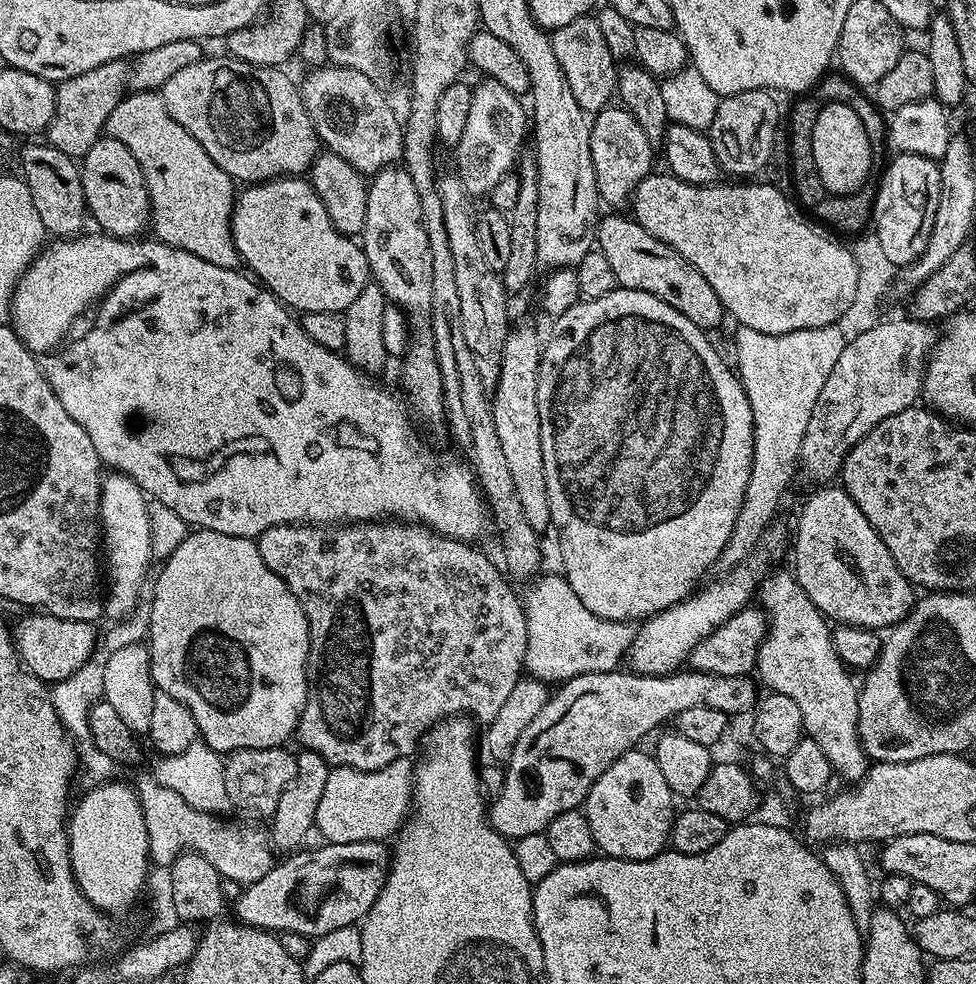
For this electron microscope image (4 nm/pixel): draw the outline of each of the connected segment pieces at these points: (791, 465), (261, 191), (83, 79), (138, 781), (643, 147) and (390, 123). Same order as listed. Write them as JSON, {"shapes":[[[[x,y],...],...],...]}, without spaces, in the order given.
{"shapes":[[[[836,324],[810,330],[794,330],[790,334],[762,334],[743,326],[735,330],[734,368],[750,402],[754,422],[754,458],[742,510],[714,565],[715,571],[718,570],[717,573],[720,574],[745,563],[763,539],[764,531],[775,521],[772,519],[776,516],[776,507],[779,506],[792,475],[798,472],[802,438],[806,434],[810,414],[846,343],[846,335]]],[[[277,176],[275,180],[252,182],[241,188],[244,189],[239,189],[232,206],[232,241],[243,267],[281,304],[297,313],[343,313],[370,283],[366,254],[353,237],[342,235],[330,222],[326,206],[311,183],[300,176]]],[[[127,59],[111,60],[102,66],[94,66],[94,70],[86,70],[86,74],[59,81],[55,85],[54,114],[46,129],[47,143],[62,150],[62,154],[83,158],[86,150],[90,150],[90,146],[94,146],[94,142],[105,135],[114,106],[118,106],[118,102],[126,95],[129,71]]],[[[151,771],[138,773],[136,777],[131,777],[130,783],[136,790],[136,796],[140,799],[142,806],[142,814],[146,818],[148,859],[155,867],[157,864],[164,870],[171,869],[172,861],[176,859],[181,849],[185,848],[202,854],[206,858],[206,862],[210,862],[210,866],[214,866],[216,875],[225,881],[233,880],[234,883],[240,884],[239,886],[247,886],[258,882],[274,865],[274,857],[272,858],[274,849],[269,833],[265,829],[263,832],[262,829],[255,828],[252,824],[239,824],[236,820],[224,820],[228,818],[223,815],[195,809],[194,806],[190,806],[189,802],[186,802],[185,798],[182,798],[181,794],[176,794],[174,790],[170,790],[169,787],[162,786],[162,783],[156,781]]],[[[623,106],[601,108],[599,112],[595,113],[591,126],[590,158],[594,158],[594,174],[598,182],[598,194],[607,207],[608,204],[612,207],[609,209],[623,209],[620,207],[623,204],[625,207],[631,201],[632,194],[636,191],[638,185],[653,171],[652,152],[654,152],[654,146],[646,138],[646,130],[642,130],[642,126],[638,126],[634,114],[630,114],[628,109]]],[[[333,66],[313,68],[307,75],[304,81],[299,81],[300,96],[310,114],[317,141],[327,151],[346,158],[346,162],[362,174],[375,174],[401,163],[404,155],[402,120],[388,105],[379,83],[356,69]]]]}

